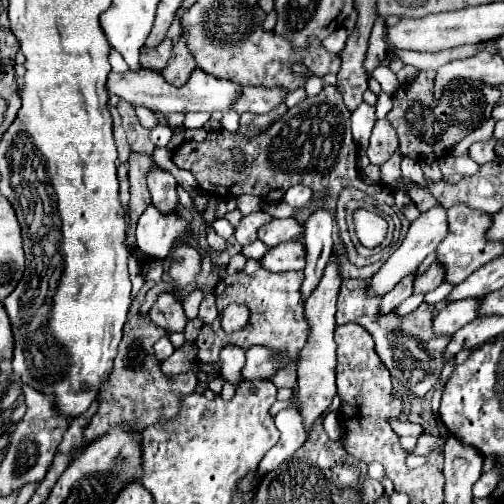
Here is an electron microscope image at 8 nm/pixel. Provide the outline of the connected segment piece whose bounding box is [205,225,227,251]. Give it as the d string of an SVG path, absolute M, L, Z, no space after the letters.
M207 225L205 231L207 231L207 243L209 243L211 249L215 249L215 251L223 251L223 249L227 247L227 241L225 241L223 237L217 237L211 225Z

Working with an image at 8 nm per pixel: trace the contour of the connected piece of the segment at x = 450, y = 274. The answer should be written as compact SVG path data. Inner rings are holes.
M457 205L447 211L447 223L449 223L447 237L437 247L437 263L445 269L445 281L457 285L457 283L465 281L475 269L479 269L481 265L489 263L491 259L495 259L503 253L501 243L487 243L487 239L485 239L485 231L489 229L491 215Z

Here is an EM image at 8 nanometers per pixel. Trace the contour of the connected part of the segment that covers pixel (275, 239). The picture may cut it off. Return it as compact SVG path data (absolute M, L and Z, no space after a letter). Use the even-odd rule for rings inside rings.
M273 219L269 221L267 225L263 225L257 235L259 239L267 245L267 247L275 247L279 243L285 243L285 241L291 241L291 239L297 239L299 235L303 233L303 227L293 219Z

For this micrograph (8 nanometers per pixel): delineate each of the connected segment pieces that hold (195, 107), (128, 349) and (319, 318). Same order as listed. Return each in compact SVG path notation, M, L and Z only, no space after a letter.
M141 69L137 73L133 71L125 71L125 73L109 73L107 77L107 91L111 91L113 95L117 95L119 99L129 101L131 105L145 105L151 111L161 111L165 115L169 113L189 113L189 111L231 111L235 101L241 97L241 85L227 81L227 79L217 79L215 75L209 75L205 71L197 71L197 75L193 75L193 79L189 79L189 85L185 87L169 87L165 85L165 79L161 79L161 75L157 75L157 71L153 69Z
M135 317L135 325L123 327L123 341L119 343L115 367L109 375L109 381L101 387L101 407L97 415L91 419L87 429L83 431L83 443L81 449L87 447L91 441L103 437L111 431L115 425L127 423L131 431L143 431L153 423L165 423L177 417L181 409L181 399L189 393L193 393L197 375L193 371L181 373L181 375L163 375L159 369L159 361L153 355L153 345L157 341L157 327L151 323L149 317Z
M331 257L321 283L317 285L317 291L313 291L313 295L305 301L305 319L309 323L309 337L299 359L299 369L297 369L299 379L297 379L295 397L301 403L301 413L303 413L307 431L311 431L317 415L329 409L337 393L337 387L335 387L335 347L337 345L333 341L333 329L335 329L335 303L337 303L339 287L341 287L341 279L337 279L337 257Z

